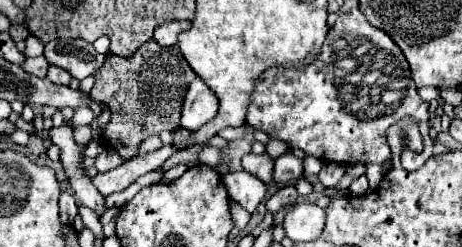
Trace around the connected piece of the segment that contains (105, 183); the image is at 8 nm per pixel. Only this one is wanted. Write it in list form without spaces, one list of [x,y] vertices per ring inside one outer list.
[[[163,145],[159,151],[155,153],[147,153],[147,155],[137,155],[125,163],[121,163],[119,167],[105,171],[105,173],[97,173],[91,181],[93,185],[99,189],[101,195],[111,195],[117,191],[127,189],[135,179],[139,179],[141,175],[161,167],[173,153],[175,153],[175,145]]]

